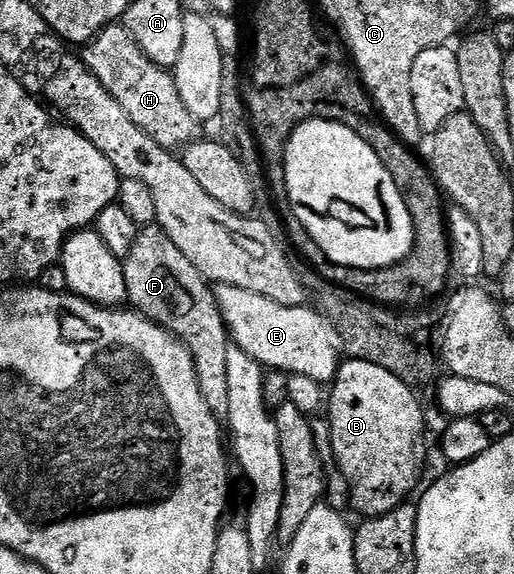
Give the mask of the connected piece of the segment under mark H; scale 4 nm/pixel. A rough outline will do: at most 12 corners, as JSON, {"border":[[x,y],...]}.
{"border":[[111,25],[81,48],[89,69],[156,145],[200,139],[176,81]]}

